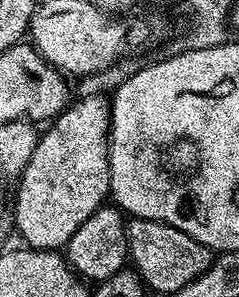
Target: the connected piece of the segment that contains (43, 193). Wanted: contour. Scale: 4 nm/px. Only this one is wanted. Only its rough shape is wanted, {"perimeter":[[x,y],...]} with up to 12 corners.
{"perimeter":[[107,98],[69,102],[16,187],[34,251],[67,248],[112,189]]}

